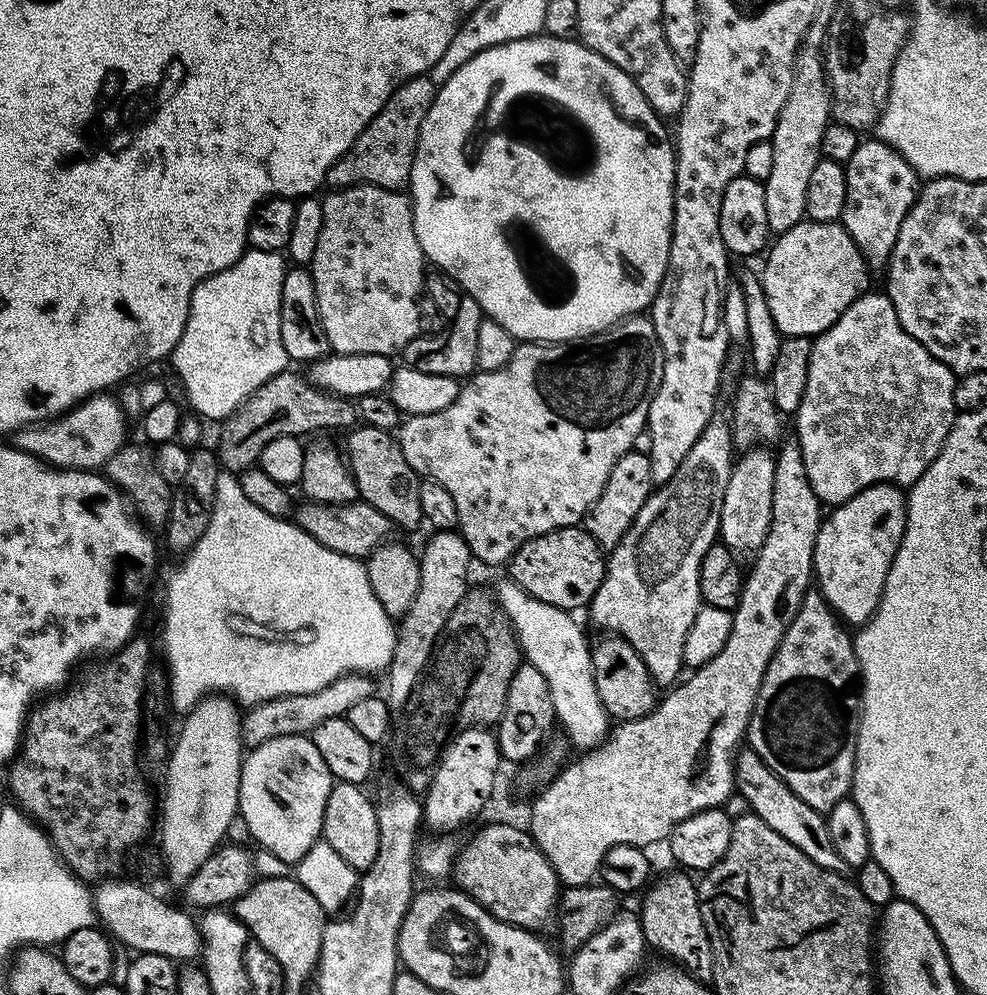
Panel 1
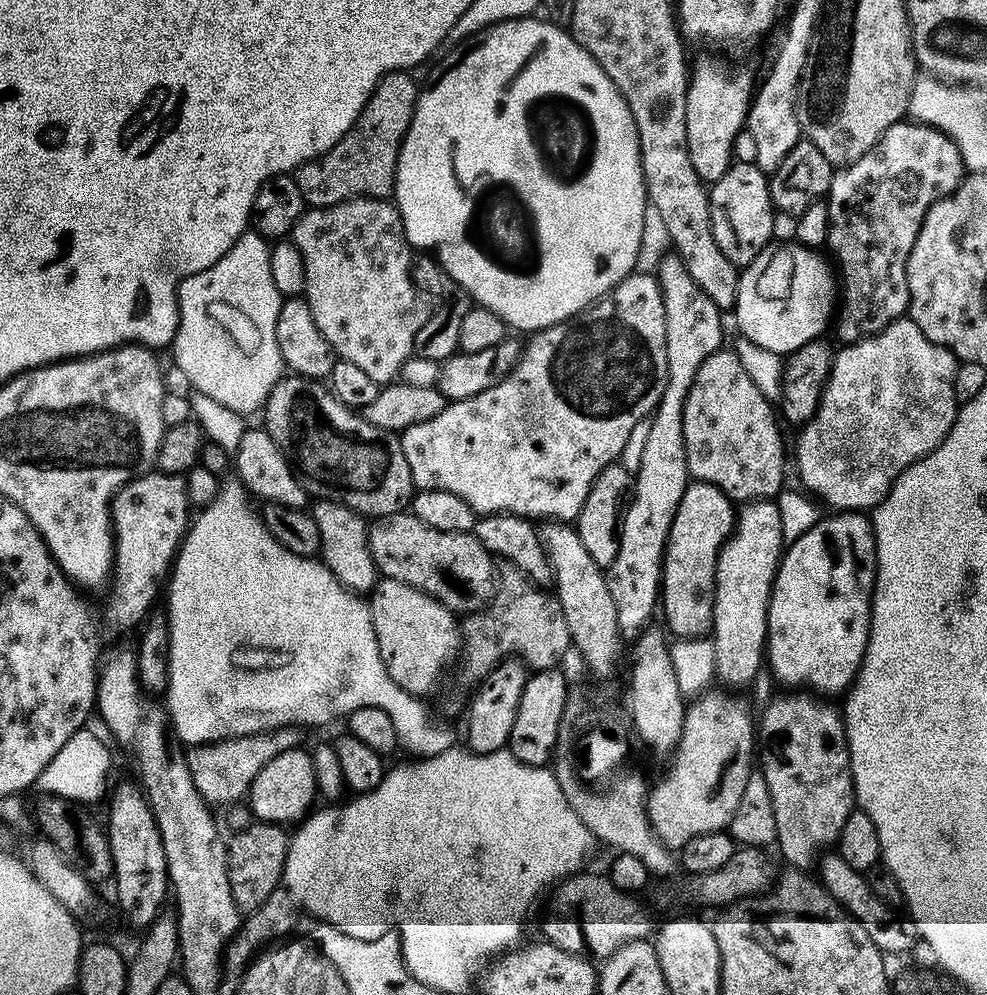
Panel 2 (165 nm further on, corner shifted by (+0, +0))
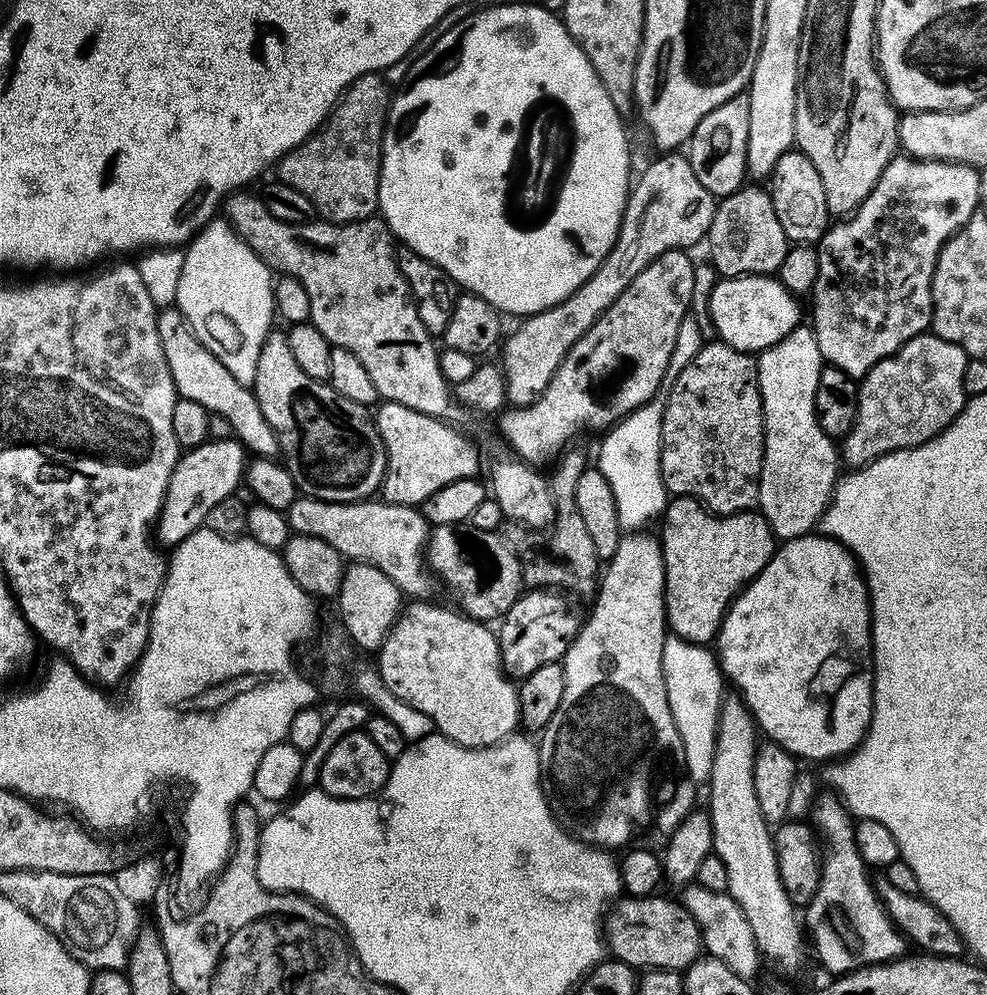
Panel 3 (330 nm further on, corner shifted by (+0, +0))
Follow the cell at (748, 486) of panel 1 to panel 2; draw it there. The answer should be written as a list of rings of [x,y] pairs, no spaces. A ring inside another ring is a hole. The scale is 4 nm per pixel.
[[[754,500],[737,511],[736,527],[720,547],[716,563],[716,589],[712,607],[710,642],[714,646],[717,681],[740,690],[760,672],[766,660],[768,642],[768,603],[772,583],[780,569],[786,541],[782,534],[782,514],[772,500]],[[744,508],[744,509],[743,509]],[[729,684],[729,685],[728,685]]]

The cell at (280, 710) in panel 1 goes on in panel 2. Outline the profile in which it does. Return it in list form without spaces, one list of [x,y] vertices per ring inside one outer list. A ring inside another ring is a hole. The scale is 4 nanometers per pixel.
[[[289,726],[245,736],[229,736],[227,740],[213,740],[211,744],[189,747],[186,752],[188,769],[198,794],[202,794],[202,798],[212,806],[243,801],[252,790],[254,778],[258,778],[258,770],[262,770],[266,762],[278,758],[278,754],[286,754],[286,750],[301,747],[300,732],[299,727]]]

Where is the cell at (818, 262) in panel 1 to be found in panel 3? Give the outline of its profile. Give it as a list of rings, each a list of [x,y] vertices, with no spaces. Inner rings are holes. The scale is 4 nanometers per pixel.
[[[775,275],[767,276],[734,276],[720,278],[713,287],[709,298],[707,315],[710,324],[716,327],[716,332],[723,343],[731,348],[737,348],[739,352],[759,354],[766,348],[773,348],[783,336],[789,336],[797,327],[800,320],[800,308],[796,305],[797,297],[788,291],[788,287],[780,282]]]

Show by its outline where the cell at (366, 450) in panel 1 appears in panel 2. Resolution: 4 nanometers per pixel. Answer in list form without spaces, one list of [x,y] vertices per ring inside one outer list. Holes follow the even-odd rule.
[[[285,375],[270,390],[262,409],[263,427],[286,453],[298,482],[308,491],[309,497],[336,500],[365,518],[405,511],[411,505],[414,485],[410,462],[406,462],[400,436],[394,432],[378,430],[378,426],[370,426],[370,422],[361,418],[359,411],[340,401],[331,387],[324,385],[323,388],[322,385],[320,380],[309,380],[306,376]]]

